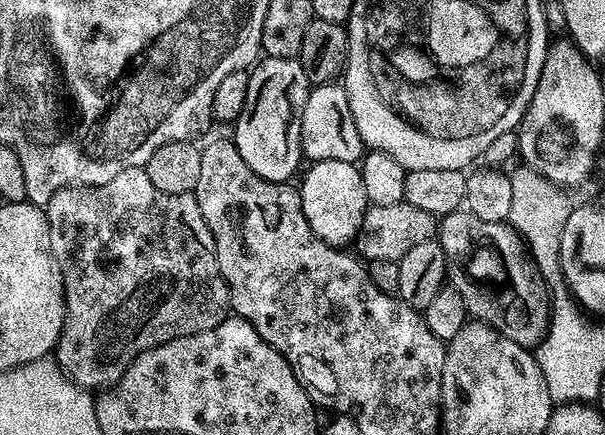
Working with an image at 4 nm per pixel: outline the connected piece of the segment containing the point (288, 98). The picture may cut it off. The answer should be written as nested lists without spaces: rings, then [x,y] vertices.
[[[266,57],[250,71],[248,97],[240,117],[233,124],[232,141],[240,157],[248,161],[248,169],[252,169],[252,173],[273,183],[293,180],[298,162],[304,159],[300,121],[311,90],[312,84],[297,59]]]

